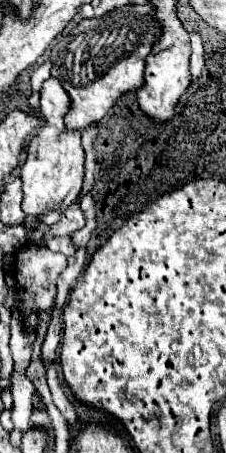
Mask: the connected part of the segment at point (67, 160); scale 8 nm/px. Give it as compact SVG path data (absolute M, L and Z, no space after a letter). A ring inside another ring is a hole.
M50 77L44 81L40 89L40 115L44 119L44 127L36 131L28 145L28 159L22 167L22 189L24 189L24 201L22 209L26 215L40 217L44 209L60 205L66 209L82 189L82 177L84 177L84 149L80 145L82 131L78 129L66 129L64 117L70 111L70 97L62 83L58 79Z

